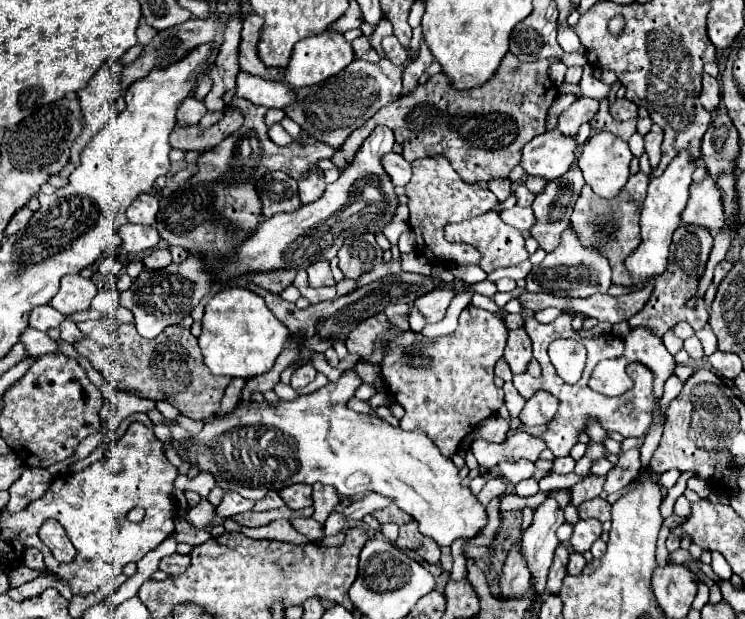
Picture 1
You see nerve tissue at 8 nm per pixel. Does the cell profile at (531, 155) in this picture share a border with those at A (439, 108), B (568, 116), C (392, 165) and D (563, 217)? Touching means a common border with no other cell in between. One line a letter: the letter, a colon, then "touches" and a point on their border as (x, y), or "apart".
A: touches (527, 142)
B: touches (564, 135)
C: apart
D: touches (560, 175)

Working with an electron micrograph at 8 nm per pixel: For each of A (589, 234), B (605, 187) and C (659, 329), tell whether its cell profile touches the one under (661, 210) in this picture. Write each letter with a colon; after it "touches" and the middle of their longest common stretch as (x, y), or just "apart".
A: touches (639, 234)
B: apart
C: touches (668, 255)

